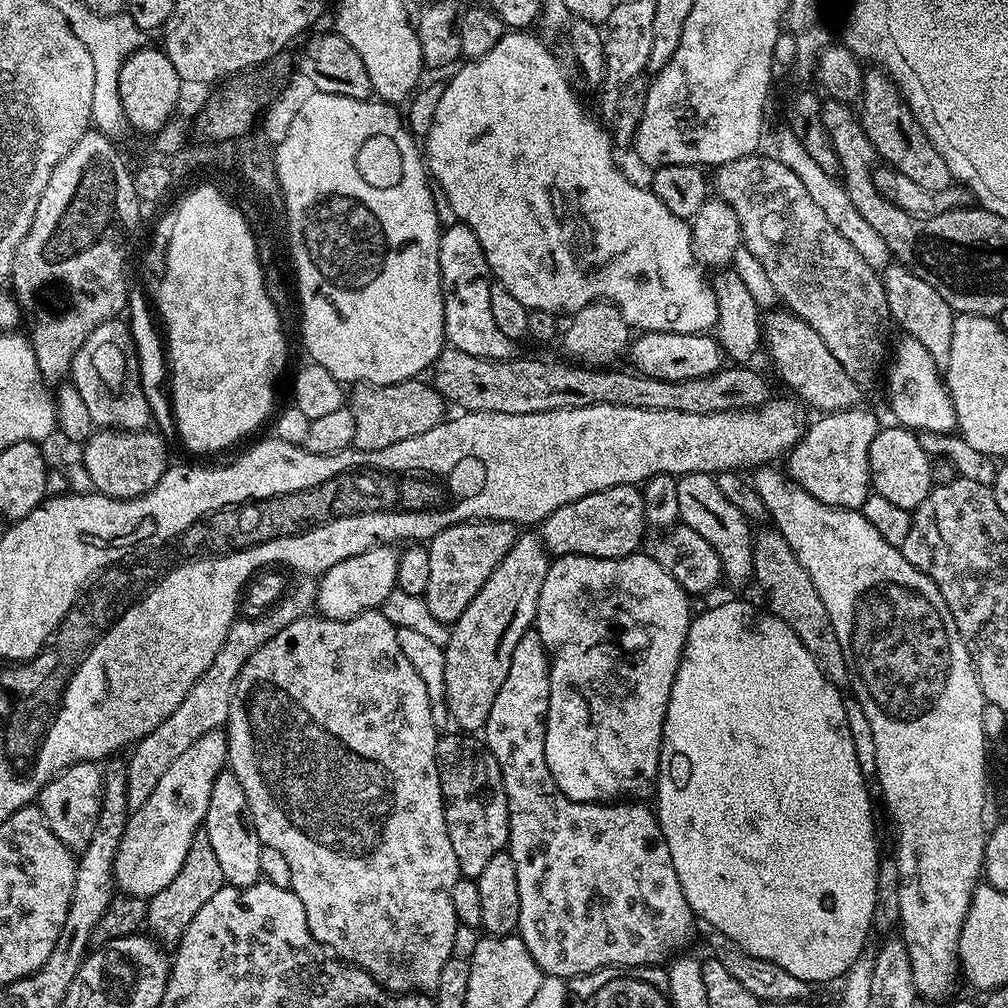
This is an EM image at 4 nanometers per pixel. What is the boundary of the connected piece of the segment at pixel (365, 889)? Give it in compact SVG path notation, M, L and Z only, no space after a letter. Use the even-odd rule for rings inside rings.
M380 610L363 612L349 620L327 620L319 614L309 614L298 618L286 626L286 630L274 634L274 638L254 650L238 674L232 695L226 725L227 767L236 775L238 782L242 782L242 790L246 790L250 818L261 845L282 850L286 866L290 866L290 887L306 909L306 922L316 941L344 963L366 970L366 974L370 974L385 993L432 994L438 986L438 978L442 978L442 966L446 966L446 962L454 956L452 947L456 944L458 925L450 890L454 890L454 882L461 879L461 875L450 834L446 834L444 795L436 761L438 731L436 716L432 713L434 697L428 693L413 663L402 652L396 631L397 627Z

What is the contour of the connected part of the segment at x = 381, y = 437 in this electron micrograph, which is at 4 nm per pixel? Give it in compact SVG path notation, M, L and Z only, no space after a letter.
M423 379L407 380L397 384L353 384L350 388L350 407L354 414L355 451L386 450L394 442L406 442L418 434L426 434L445 419L446 401L431 383Z

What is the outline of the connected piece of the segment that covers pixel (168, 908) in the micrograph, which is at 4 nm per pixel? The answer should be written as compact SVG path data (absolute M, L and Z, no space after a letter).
M199 834L192 839L186 862L182 862L182 870L178 870L178 875L170 881L170 886L158 890L158 894L147 897L147 931L161 945L179 944L182 934L186 934L186 926L190 926L190 921L194 919L194 914L198 914L198 910L202 910L202 906L206 906L206 902L210 902L210 898L214 898L214 894L218 894L222 887L225 887L222 866L218 866L218 858L210 847L207 836Z

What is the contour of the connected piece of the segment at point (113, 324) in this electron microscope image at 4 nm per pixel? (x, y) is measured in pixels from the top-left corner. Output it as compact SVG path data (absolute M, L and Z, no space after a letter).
M123 319L107 320L102 326L98 326L82 342L82 346L74 354L70 369L70 383L76 387L78 394L86 401L86 407L90 409L90 418L93 425L101 429L123 428L125 432L138 432L149 427L152 411L146 402L146 394L142 390L142 378L140 377L140 363L136 357L136 344L132 340L132 329Z

